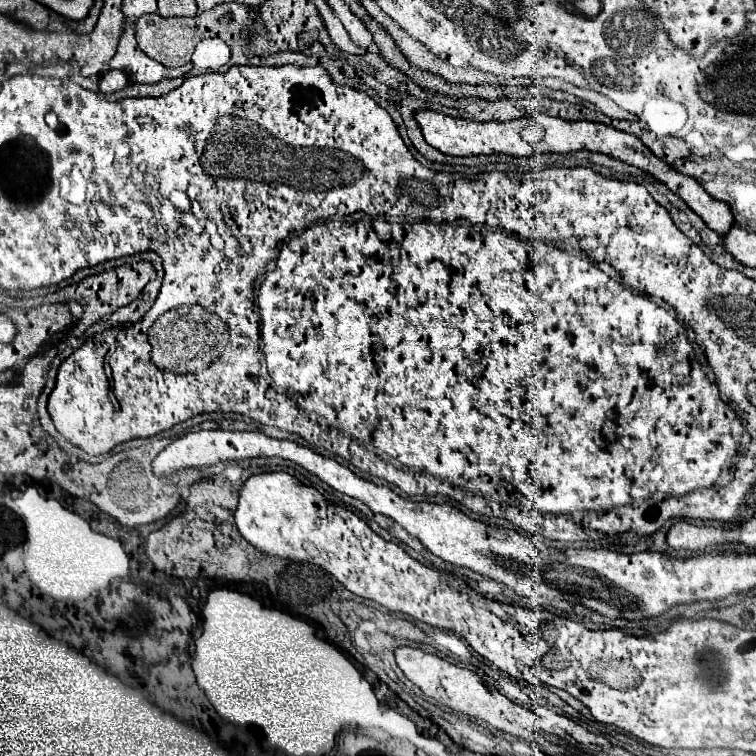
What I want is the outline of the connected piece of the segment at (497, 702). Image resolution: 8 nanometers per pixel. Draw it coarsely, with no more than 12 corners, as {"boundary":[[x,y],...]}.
{"boundary":[[412,646],[394,648],[426,696],[516,738],[534,714],[478,674]]}

